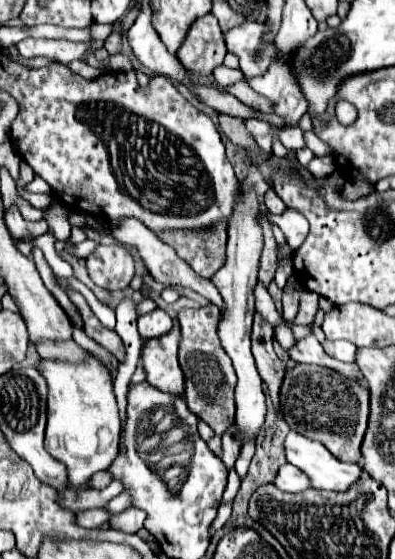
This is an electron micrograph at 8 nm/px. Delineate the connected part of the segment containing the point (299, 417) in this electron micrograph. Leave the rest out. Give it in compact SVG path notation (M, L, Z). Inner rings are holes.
M304 365L288 369L280 387L280 411L292 431L318 439L340 461L356 463L368 425L368 389L338 371L322 365Z

